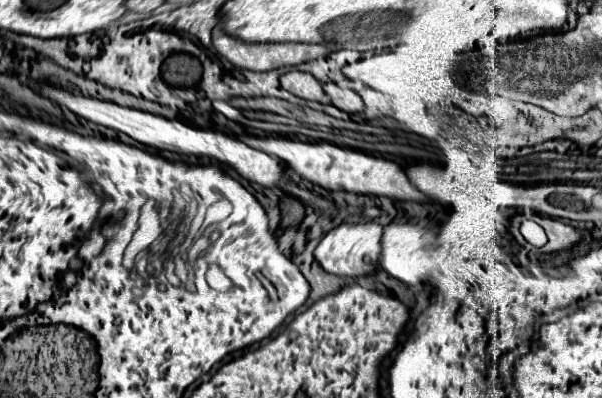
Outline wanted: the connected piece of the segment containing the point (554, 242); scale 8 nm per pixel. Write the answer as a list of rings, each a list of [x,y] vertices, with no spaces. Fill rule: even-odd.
[[[519,213],[519,215],[515,215],[515,217],[511,219],[509,231],[513,233],[513,237],[515,237],[523,247],[533,249],[533,251],[537,251],[537,253],[551,253],[551,251],[567,249],[567,247],[571,247],[573,243],[577,243],[577,241],[581,239],[581,235],[579,235],[571,225],[567,225],[567,223],[559,221],[559,219],[547,217],[547,215],[539,215],[539,213]],[[523,219],[533,219],[535,223],[539,223],[539,225],[545,229],[545,233],[547,233],[547,237],[549,237],[547,245],[543,245],[541,249],[535,249],[535,247],[531,247],[531,245],[521,237],[519,225],[521,225]]]

